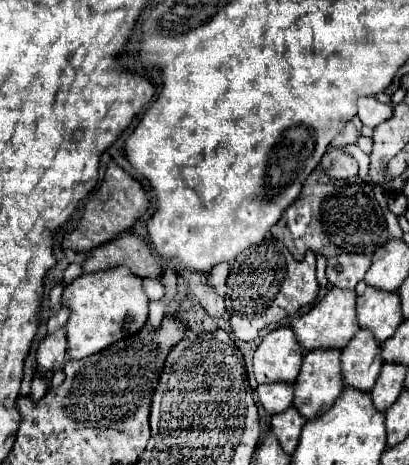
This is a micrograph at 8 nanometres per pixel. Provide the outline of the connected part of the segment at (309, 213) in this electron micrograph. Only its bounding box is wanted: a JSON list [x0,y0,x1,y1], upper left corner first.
[271,178,389,260]

